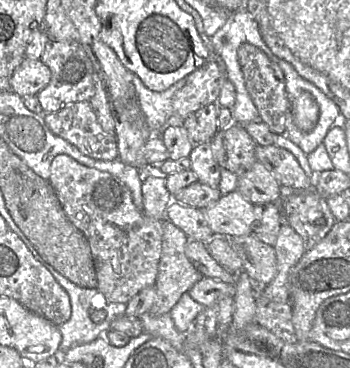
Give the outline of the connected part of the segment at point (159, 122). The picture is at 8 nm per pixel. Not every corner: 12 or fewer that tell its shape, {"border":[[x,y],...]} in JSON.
{"border":[[133,76],[140,109],[151,133],[160,136],[173,115],[183,78],[167,90],[148,89]]}

